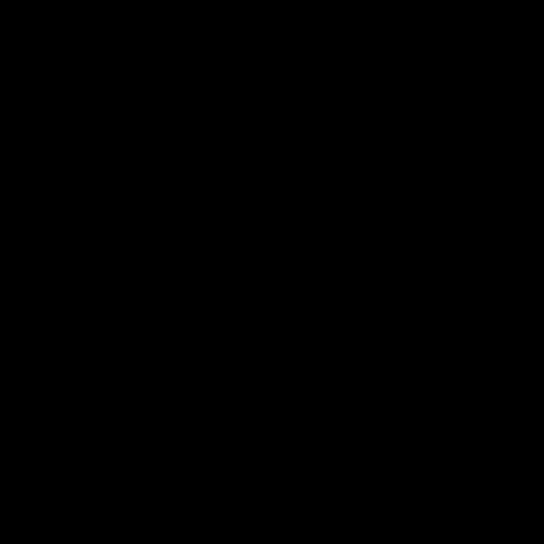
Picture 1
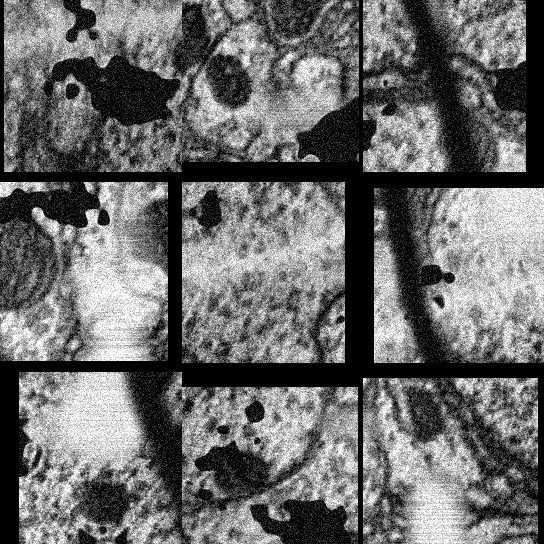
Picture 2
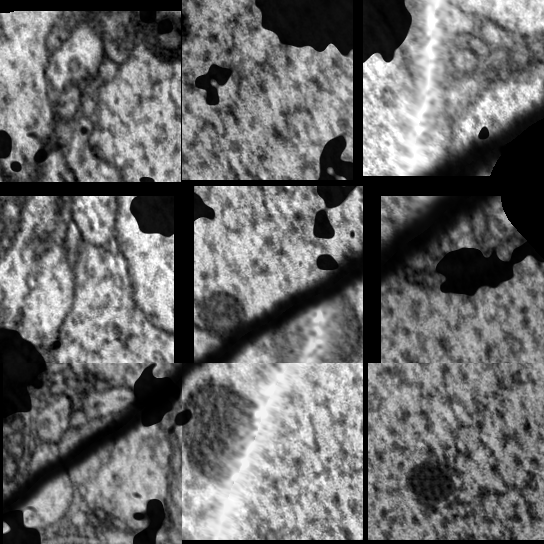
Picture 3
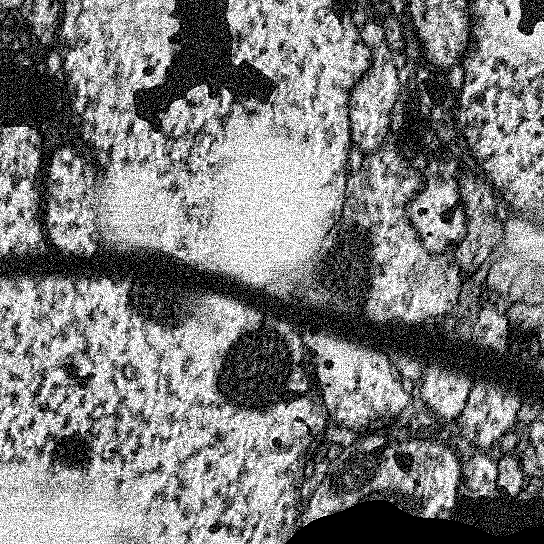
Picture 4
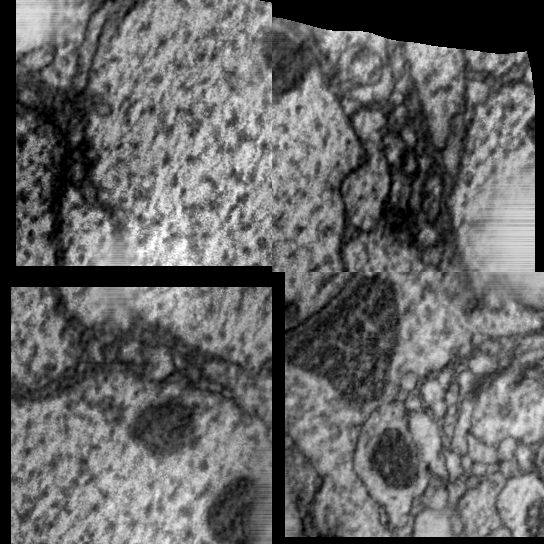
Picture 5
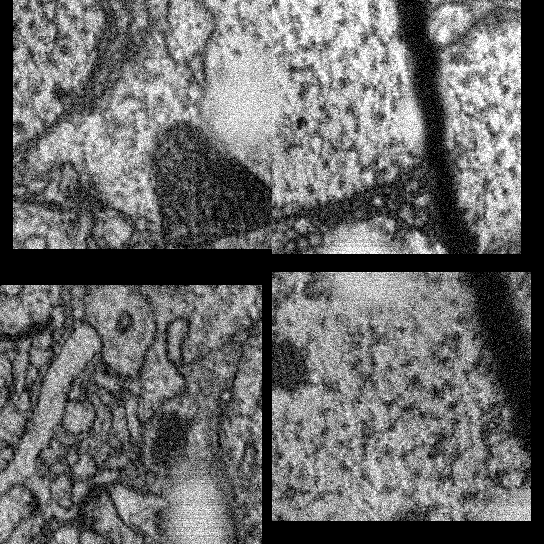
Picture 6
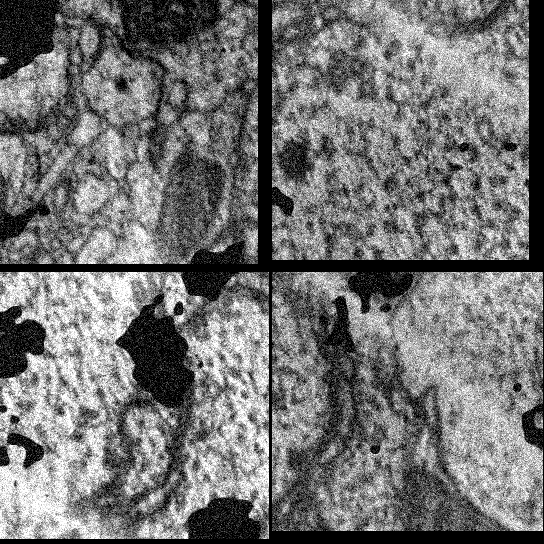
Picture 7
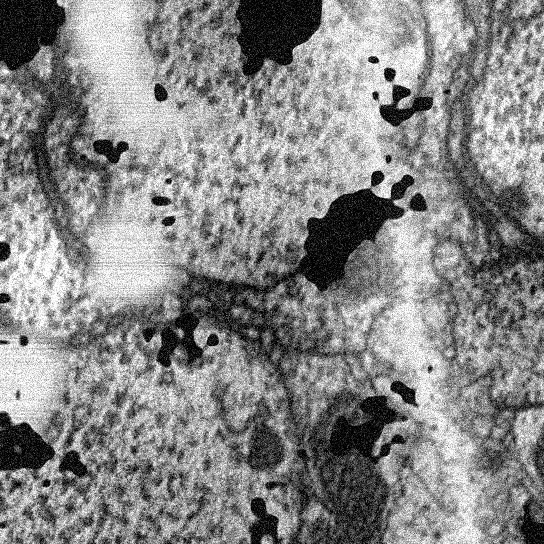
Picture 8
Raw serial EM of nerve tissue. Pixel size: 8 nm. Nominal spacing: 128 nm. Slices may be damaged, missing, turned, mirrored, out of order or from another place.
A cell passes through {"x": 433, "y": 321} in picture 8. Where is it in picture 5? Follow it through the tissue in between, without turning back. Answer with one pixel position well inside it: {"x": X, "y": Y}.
{"x": 432, "y": 397}

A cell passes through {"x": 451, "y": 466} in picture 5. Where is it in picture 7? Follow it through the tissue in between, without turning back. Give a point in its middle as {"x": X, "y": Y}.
{"x": 39, "y": 138}

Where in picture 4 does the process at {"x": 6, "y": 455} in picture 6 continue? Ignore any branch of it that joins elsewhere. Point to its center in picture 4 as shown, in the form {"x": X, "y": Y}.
{"x": 508, "y": 478}

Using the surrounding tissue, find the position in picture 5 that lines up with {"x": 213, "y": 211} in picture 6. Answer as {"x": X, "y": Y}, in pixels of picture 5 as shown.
{"x": 345, "y": 356}

